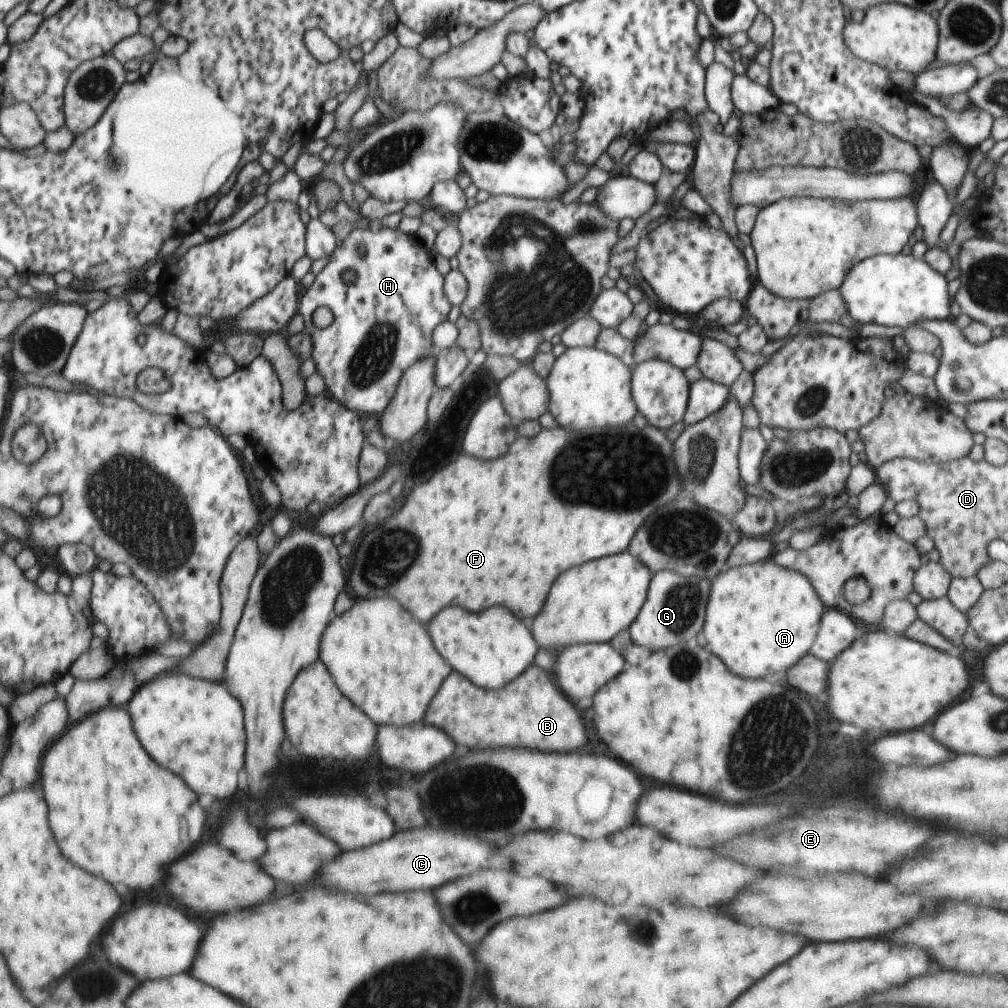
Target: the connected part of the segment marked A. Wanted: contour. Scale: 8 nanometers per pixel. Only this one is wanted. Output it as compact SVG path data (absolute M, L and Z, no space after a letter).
M769 558L747 565L726 568L725 572L713 576L710 584L711 590L709 591L708 610L705 611L705 632L701 632L700 642L705 649L713 653L713 656L720 657L727 668L733 673L736 673L737 676L745 677L746 679L780 677L789 667L799 662L807 650L811 650L809 646L812 646L811 642L815 642L813 640L813 638L816 638L815 632L819 632L817 630L817 626L820 626L819 618L823 618L821 616L821 614L823 614L823 604L821 604L821 600L817 598L817 594L813 592L813 588L811 588L811 584L807 582L804 573L783 568Z

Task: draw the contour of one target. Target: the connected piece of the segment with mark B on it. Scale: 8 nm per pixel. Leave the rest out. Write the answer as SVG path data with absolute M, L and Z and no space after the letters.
M533 665L525 676L516 676L513 684L497 690L479 688L458 672L441 684L433 695L433 704L421 722L429 722L457 744L467 748L529 748L541 752L571 752L585 746L587 736L573 706L559 694L555 678Z

